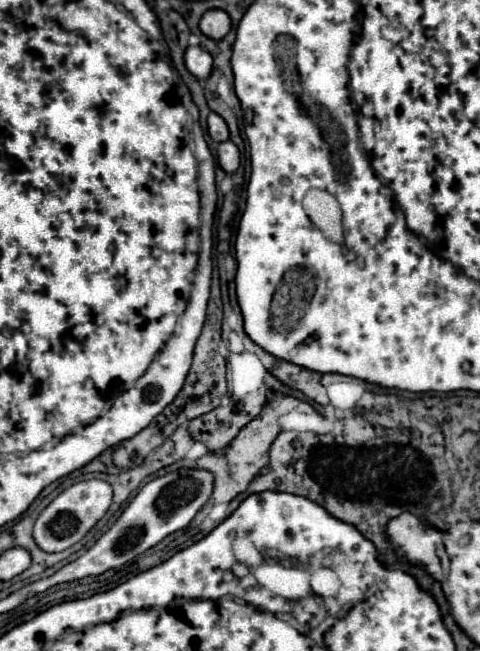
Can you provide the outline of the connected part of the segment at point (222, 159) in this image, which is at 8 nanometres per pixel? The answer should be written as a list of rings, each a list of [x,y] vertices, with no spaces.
[[[223,141],[217,147],[217,161],[223,171],[233,173],[239,167],[239,149],[233,141]]]

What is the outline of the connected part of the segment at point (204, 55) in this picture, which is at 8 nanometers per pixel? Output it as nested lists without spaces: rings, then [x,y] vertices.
[[[189,47],[185,53],[185,65],[197,79],[209,79],[213,69],[213,59],[203,47]]]

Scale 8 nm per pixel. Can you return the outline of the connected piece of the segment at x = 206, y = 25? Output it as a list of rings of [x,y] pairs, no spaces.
[[[209,9],[203,17],[201,17],[201,23],[199,23],[199,29],[203,35],[207,35],[209,39],[213,41],[219,41],[223,39],[229,29],[231,29],[231,19],[225,11],[221,9]]]

